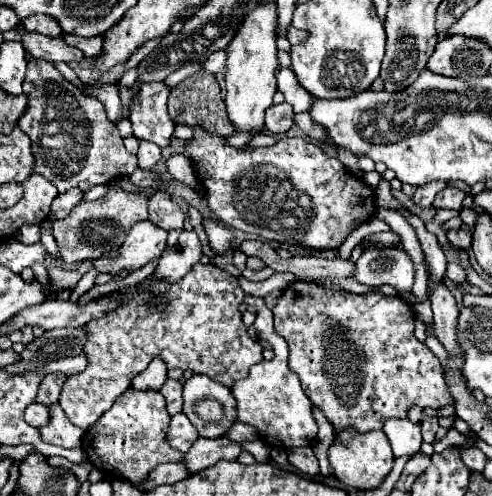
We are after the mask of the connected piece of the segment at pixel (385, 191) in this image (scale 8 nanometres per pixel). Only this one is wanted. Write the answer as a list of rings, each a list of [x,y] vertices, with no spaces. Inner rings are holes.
[[[381,179],[381,183],[375,187],[375,199],[377,199],[377,205],[381,205],[381,207],[401,209],[401,205],[391,195],[391,185],[387,179]]]

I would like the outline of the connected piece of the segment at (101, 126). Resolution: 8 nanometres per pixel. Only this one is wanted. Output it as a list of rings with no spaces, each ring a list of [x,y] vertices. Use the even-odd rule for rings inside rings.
[[[29,59],[23,93],[29,105],[17,125],[31,139],[35,171],[49,179],[59,193],[73,187],[89,191],[93,185],[109,183],[119,175],[131,175],[139,167],[137,155],[127,153],[117,127],[109,121],[105,105],[71,85],[51,61]]]

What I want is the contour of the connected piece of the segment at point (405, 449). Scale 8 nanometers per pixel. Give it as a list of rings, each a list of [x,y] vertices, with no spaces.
[[[389,419],[383,431],[391,443],[395,457],[413,455],[421,447],[421,431],[409,419]]]

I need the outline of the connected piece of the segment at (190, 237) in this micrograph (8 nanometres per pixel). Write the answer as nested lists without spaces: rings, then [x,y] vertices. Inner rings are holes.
[[[183,231],[177,245],[167,247],[163,251],[163,257],[159,261],[159,267],[155,269],[153,277],[167,279],[167,281],[179,281],[195,261],[199,261],[203,255],[201,241],[195,231]]]

